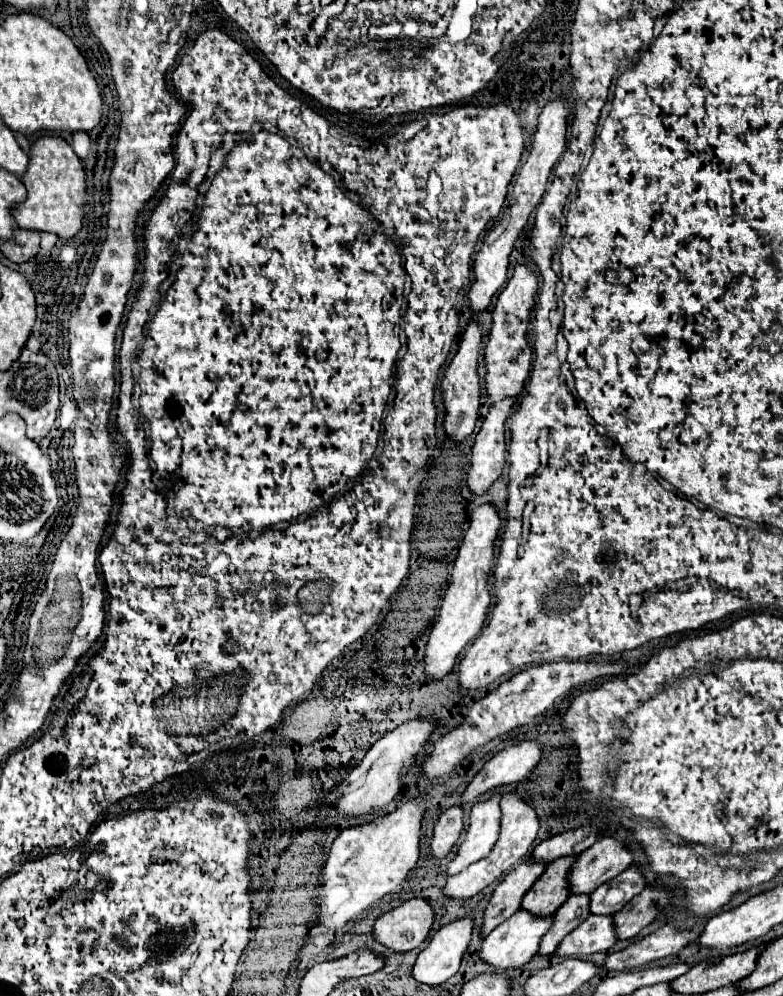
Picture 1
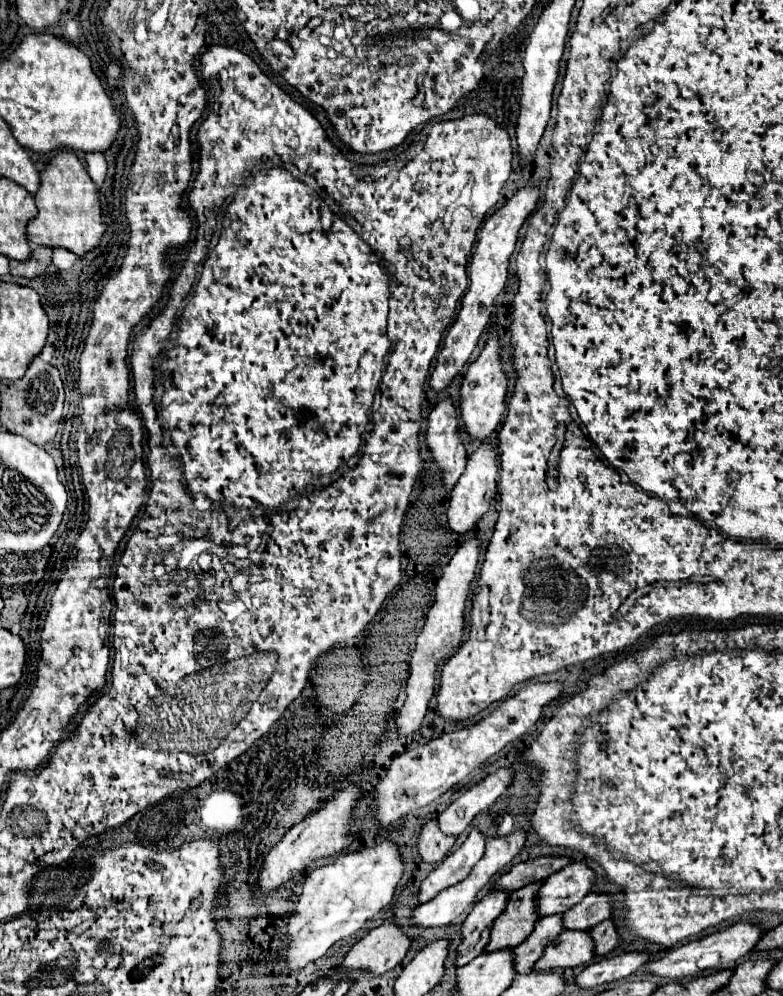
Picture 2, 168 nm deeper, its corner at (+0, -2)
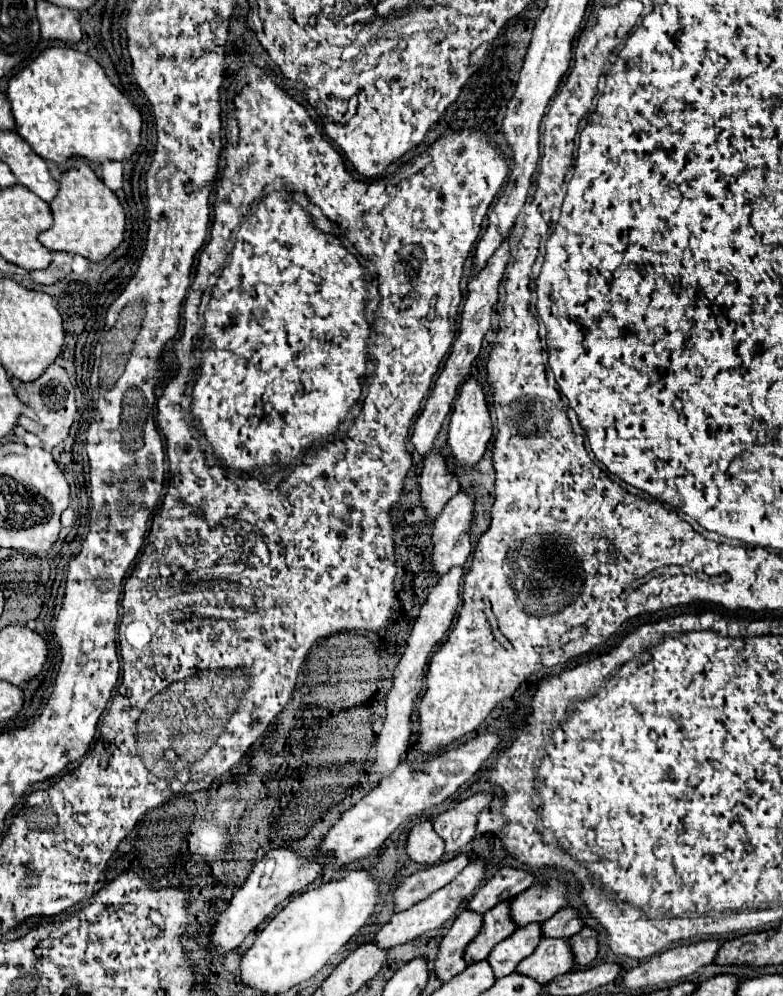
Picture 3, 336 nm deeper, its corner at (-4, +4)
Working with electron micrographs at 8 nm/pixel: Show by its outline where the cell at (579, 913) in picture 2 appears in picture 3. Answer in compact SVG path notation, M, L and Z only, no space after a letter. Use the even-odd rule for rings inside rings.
M561 909L557 911L551 919L541 923L541 933L543 937L555 937L555 939L567 939L583 929L581 919L573 909Z

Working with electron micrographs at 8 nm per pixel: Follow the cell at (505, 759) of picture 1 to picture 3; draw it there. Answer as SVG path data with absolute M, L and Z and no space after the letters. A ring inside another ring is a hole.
M477 793L433 821L435 833L445 841L445 853L455 853L475 837L477 815L491 803L491 793Z

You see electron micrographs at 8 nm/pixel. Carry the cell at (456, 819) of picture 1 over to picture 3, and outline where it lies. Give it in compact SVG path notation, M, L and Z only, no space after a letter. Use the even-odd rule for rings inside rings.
M429 821L419 823L409 831L405 851L411 861L415 861L419 865L435 865L441 861L443 849L445 849L445 843L431 829Z

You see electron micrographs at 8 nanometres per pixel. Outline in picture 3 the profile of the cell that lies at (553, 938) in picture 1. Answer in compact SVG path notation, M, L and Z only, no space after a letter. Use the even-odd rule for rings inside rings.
M531 923L519 927L505 941L495 945L495 949L487 957L487 963L491 965L495 977L501 979L505 975L511 975L519 965L519 961L523 961L529 953L535 951L539 941L541 941L541 925Z

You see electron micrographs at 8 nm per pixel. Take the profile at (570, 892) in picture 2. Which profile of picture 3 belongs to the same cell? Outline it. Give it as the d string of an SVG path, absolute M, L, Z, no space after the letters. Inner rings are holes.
M551 881L547 887L531 885L509 903L511 919L519 927L529 923L543 923L555 915L565 905L565 901L567 889L561 881Z

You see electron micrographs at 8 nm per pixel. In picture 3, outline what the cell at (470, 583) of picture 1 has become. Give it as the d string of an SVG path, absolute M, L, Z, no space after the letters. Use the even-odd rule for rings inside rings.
M453 567L429 593L427 601L421 607L419 617L413 623L411 635L407 639L407 649L403 653L403 657L399 659L395 671L393 671L393 687L385 699L385 721L383 721L383 729L377 737L377 755L373 759L373 771L379 777L387 777L389 773L395 771L395 767L401 761L401 753L407 751L409 747L409 737L413 733L413 705L415 701L421 697L423 693L423 685L425 685L425 661L429 661L431 653L435 651L435 647L439 645L439 641L443 639L443 635L447 633L447 629L453 623L455 611L459 607L459 583L463 577L463 569L461 567Z

